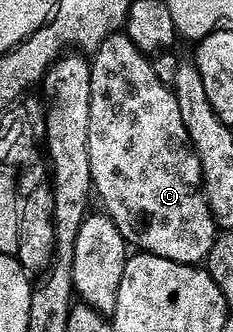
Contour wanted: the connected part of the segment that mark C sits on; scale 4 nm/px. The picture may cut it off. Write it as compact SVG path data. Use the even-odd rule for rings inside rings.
M116 32L104 40L93 51L91 63L91 95L89 96L89 168L91 169L91 185L94 193L103 201L102 209L120 229L121 236L132 247L140 251L165 256L165 260L177 260L199 264L204 261L213 248L217 237L217 227L214 218L211 217L211 209L207 203L207 194L203 190L203 173L201 172L201 160L189 140L189 132L181 120L181 108L177 108L177 100L172 87L166 86L161 80L157 80L157 72L153 72L151 58L141 53L137 44L129 38L125 32Z

